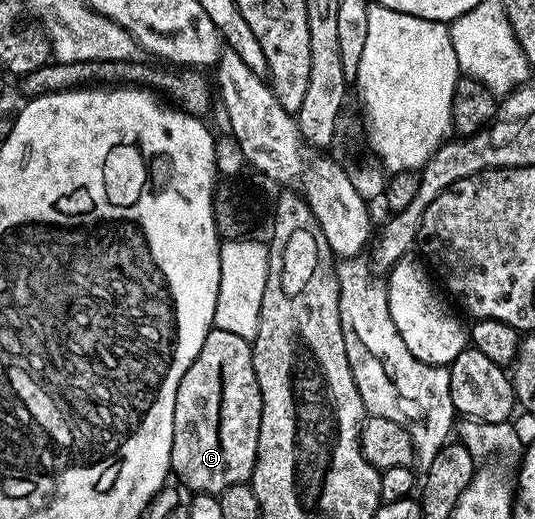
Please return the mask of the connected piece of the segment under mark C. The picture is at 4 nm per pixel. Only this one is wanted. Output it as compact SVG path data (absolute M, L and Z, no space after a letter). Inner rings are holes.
M213 327L178 383L171 472L193 494L219 495L226 487L245 484L254 471L261 423L262 391L254 375L251 344L242 335Z

